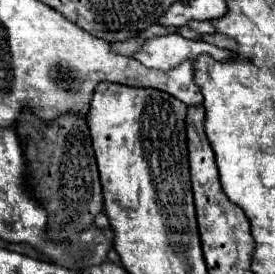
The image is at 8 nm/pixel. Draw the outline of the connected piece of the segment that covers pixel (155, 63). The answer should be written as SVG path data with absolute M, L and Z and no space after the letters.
M179 34L155 36L145 40L145 44L133 54L133 58L155 70L171 70L185 60L195 60L199 54L211 54L217 60L233 58L229 50L221 50L203 40L187 40Z

